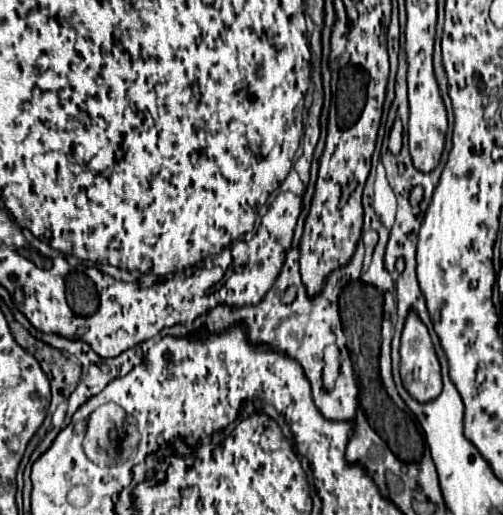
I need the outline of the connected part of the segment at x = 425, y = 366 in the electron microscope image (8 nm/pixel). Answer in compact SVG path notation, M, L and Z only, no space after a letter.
M410 313L402 331L402 345L400 345L400 375L402 375L402 383L406 387L406 391L420 403L432 401L434 397L438 397L438 393L442 391L442 379L440 379L440 361L436 357L430 333L426 329L426 325L418 319L416 313Z

